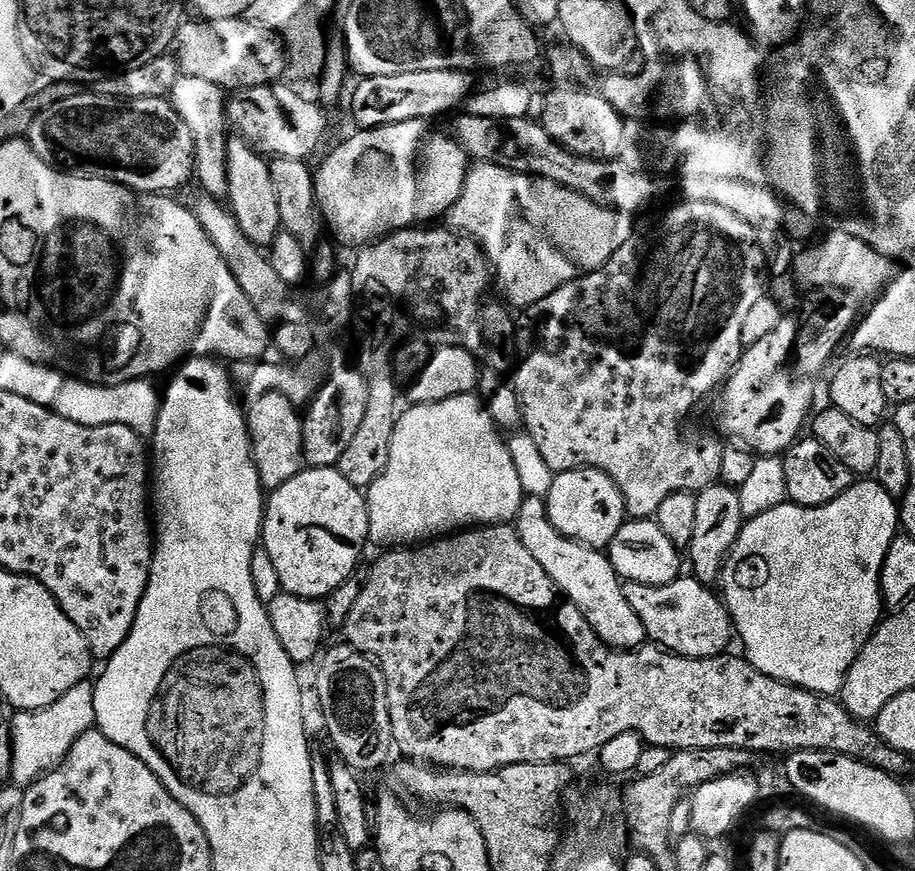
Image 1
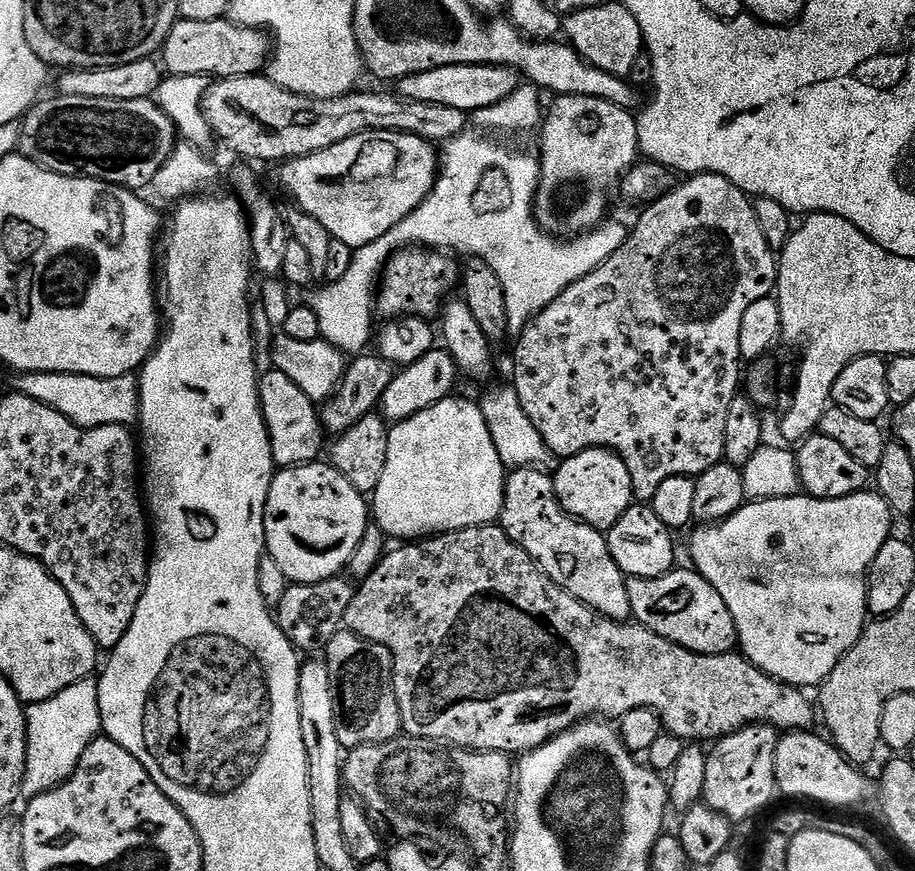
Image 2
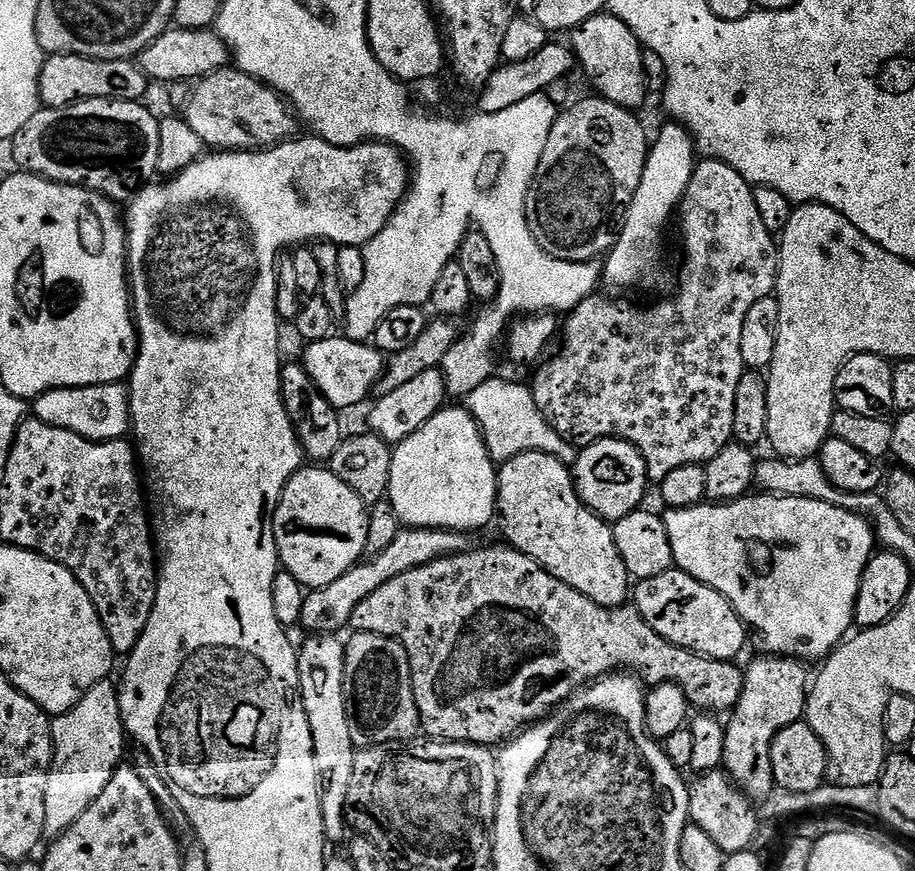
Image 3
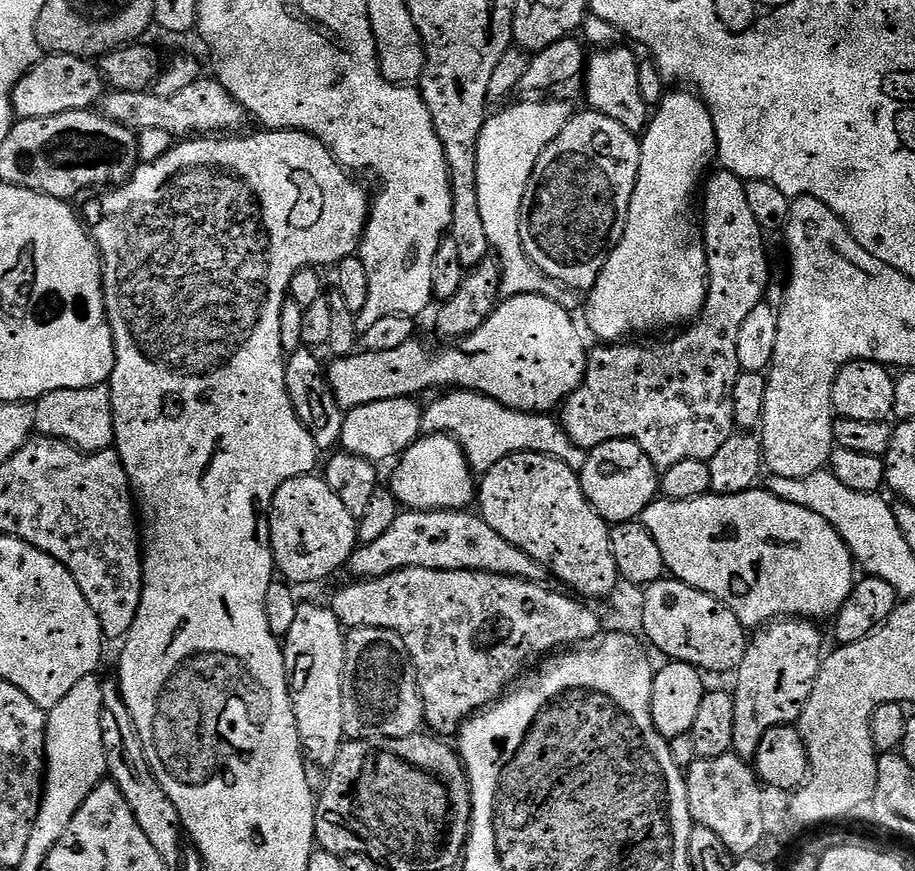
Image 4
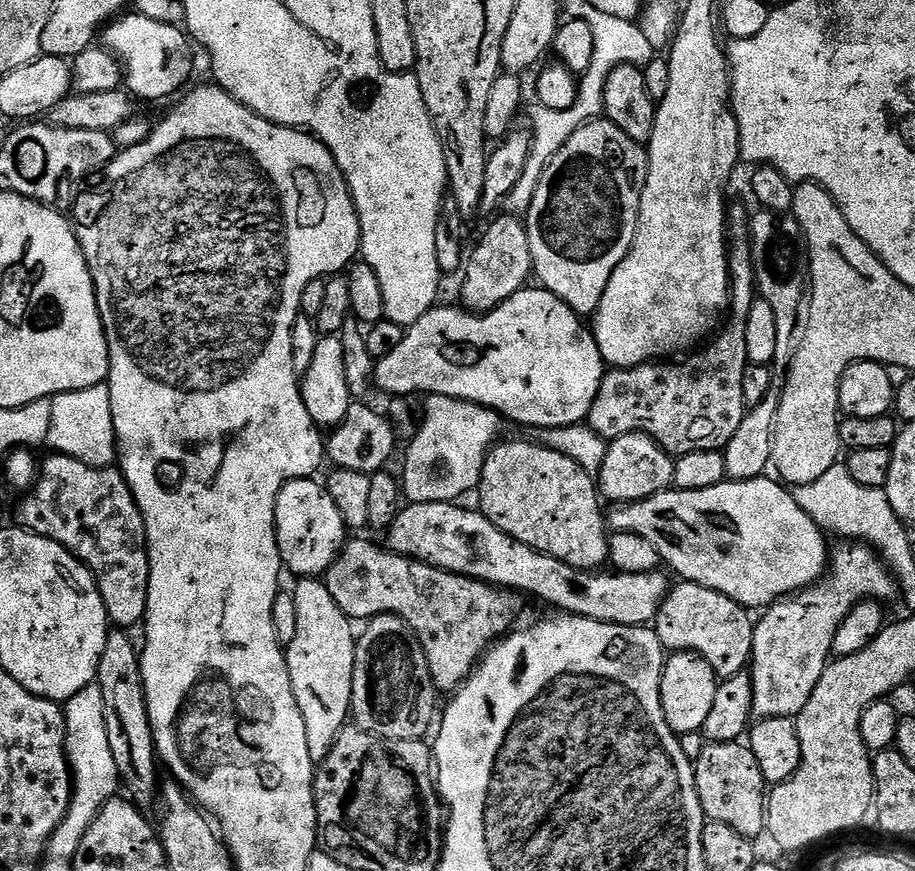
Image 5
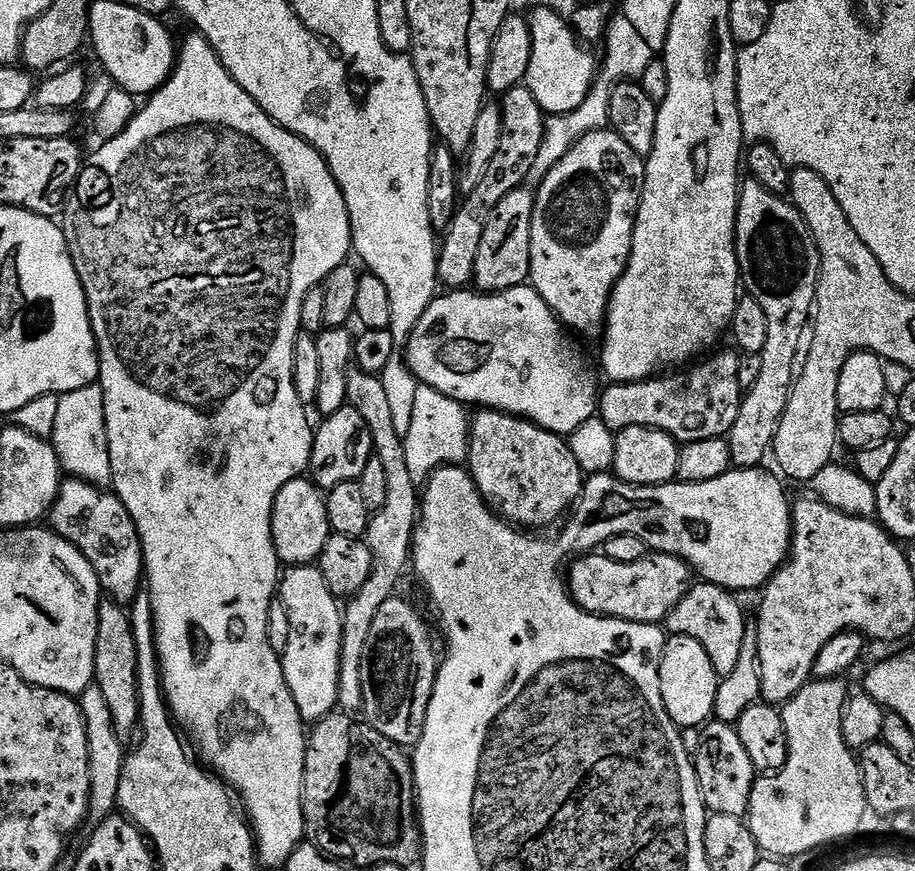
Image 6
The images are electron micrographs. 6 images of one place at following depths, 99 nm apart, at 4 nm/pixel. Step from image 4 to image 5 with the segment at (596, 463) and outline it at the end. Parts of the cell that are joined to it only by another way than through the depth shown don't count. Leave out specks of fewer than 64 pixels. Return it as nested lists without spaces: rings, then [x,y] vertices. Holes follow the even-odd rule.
[[[631,432],[609,443],[606,460],[602,462],[598,473],[598,491],[605,501],[613,500],[613,505],[633,504],[636,500],[650,498],[656,492],[663,492],[673,487],[674,460],[656,441],[651,440],[645,432]]]

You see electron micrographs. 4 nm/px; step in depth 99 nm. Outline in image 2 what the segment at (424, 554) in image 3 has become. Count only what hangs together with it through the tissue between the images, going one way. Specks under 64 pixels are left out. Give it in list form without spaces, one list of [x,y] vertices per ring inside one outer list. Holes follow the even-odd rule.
[[[344,578],[323,580],[320,584],[292,584],[286,590],[278,609],[278,623],[282,634],[286,634],[297,653],[327,649],[328,643],[345,627],[353,595],[353,585]]]

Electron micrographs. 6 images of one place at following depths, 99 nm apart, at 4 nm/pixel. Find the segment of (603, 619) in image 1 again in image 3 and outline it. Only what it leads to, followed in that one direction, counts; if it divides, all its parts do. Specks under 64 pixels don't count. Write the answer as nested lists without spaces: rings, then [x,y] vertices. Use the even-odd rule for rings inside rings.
[[[523,452],[513,460],[503,461],[496,478],[496,511],[498,524],[504,527],[504,536],[520,551],[517,553],[535,562],[554,579],[580,592],[599,608],[616,610],[627,596],[629,599],[630,577],[616,549],[612,528],[580,501],[574,487],[573,473],[565,461],[542,452]]]

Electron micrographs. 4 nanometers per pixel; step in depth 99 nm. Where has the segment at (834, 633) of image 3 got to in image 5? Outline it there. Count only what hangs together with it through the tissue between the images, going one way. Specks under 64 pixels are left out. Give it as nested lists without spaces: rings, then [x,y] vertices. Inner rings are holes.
[[[763,475],[759,476],[757,480],[728,480],[718,486],[710,486],[706,490],[665,490],[656,492],[645,500],[636,500],[633,504],[621,504],[613,507],[611,509],[613,512],[609,511],[607,513],[606,524],[612,532],[629,532],[646,538],[646,542],[650,542],[654,546],[654,550],[658,550],[661,561],[665,565],[669,564],[674,571],[681,572],[684,575],[681,577],[685,581],[693,584],[705,584],[707,588],[718,588],[722,594],[726,594],[726,598],[738,602],[743,608],[763,610],[769,604],[775,604],[777,600],[815,583],[821,576],[825,575],[830,563],[830,544],[824,541],[826,539],[824,529],[816,525],[814,518],[810,518],[810,514],[806,514],[806,510],[802,510],[802,506],[798,506],[798,502],[793,498],[791,491],[779,479],[768,479],[767,475]]]

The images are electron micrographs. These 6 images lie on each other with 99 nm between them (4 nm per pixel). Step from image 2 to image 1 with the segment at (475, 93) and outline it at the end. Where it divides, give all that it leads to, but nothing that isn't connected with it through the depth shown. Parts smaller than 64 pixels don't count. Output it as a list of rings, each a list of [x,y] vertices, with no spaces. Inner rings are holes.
[[[418,70],[414,74],[398,74],[397,76],[370,76],[359,81],[360,85],[352,92],[352,116],[360,123],[361,129],[381,128],[387,124],[397,124],[407,120],[431,121],[432,116],[440,116],[443,112],[455,113],[456,107],[463,105],[472,96],[471,75],[458,70]]]

